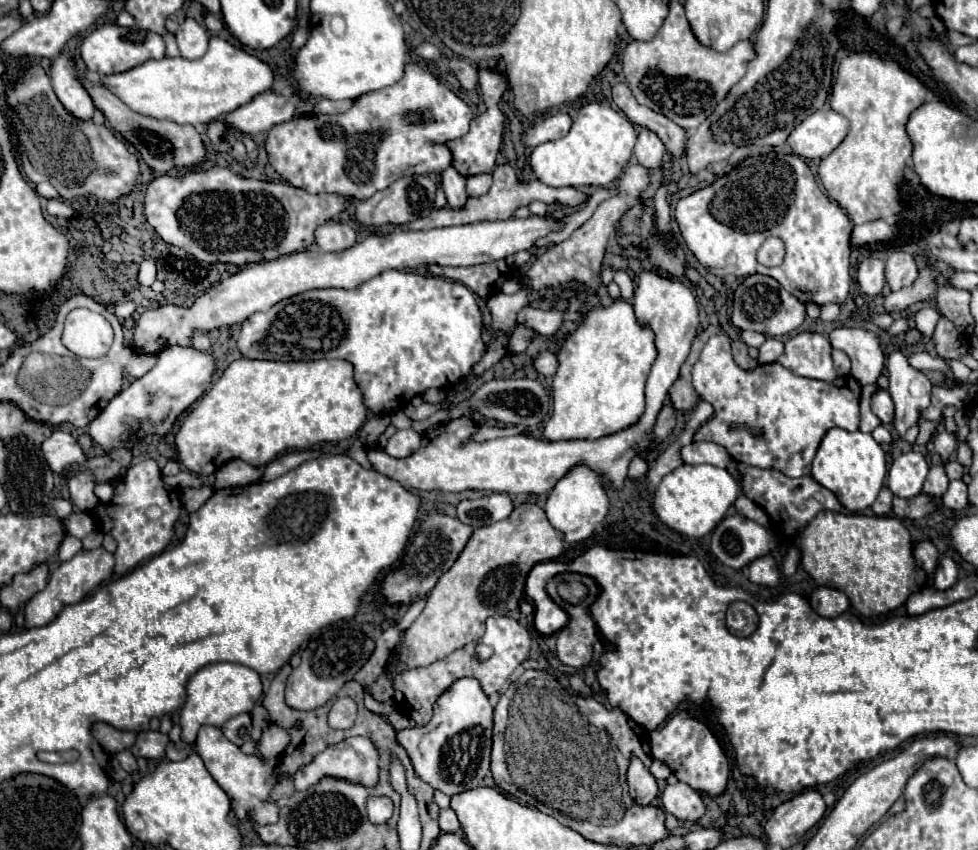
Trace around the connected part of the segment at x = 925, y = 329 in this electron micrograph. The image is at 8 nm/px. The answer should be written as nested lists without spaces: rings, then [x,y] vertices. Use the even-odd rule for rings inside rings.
[[[921,307],[919,311],[913,313],[915,327],[917,327],[923,335],[927,335],[927,337],[931,337],[931,333],[933,333],[939,317],[941,317],[941,315],[939,315],[939,311],[937,311],[935,307]]]

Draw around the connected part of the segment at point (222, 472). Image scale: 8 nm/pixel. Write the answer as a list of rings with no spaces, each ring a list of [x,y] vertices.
[[[229,461],[215,473],[213,489],[223,489],[231,485],[249,485],[261,479],[265,467],[255,467],[247,461]]]

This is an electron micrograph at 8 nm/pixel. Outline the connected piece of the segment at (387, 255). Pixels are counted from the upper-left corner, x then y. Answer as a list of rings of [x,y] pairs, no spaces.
[[[529,215],[525,219],[509,217],[503,221],[481,221],[467,225],[451,225],[429,231],[405,231],[395,229],[383,235],[369,235],[363,241],[355,243],[345,251],[323,253],[323,251],[299,251],[291,255],[283,255],[273,261],[255,263],[251,267],[241,269],[239,273],[223,279],[213,285],[205,295],[197,297],[195,303],[185,309],[177,305],[163,305],[157,309],[149,309],[141,315],[135,327],[135,335],[129,345],[139,353],[157,353],[171,345],[191,345],[191,337],[195,329],[211,331],[217,327],[241,325],[247,317],[257,311],[267,311],[275,303],[325,287],[343,287],[355,289],[361,283],[373,279],[375,275],[387,269],[415,269],[419,265],[479,265],[505,259],[517,251],[529,251],[539,237],[545,237],[553,231],[559,231],[563,223],[551,215]]]

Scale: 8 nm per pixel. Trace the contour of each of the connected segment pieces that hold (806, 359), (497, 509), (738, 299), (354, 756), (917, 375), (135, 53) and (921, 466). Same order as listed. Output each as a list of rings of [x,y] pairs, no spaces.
[[[801,333],[801,335],[791,337],[785,343],[785,353],[779,357],[779,363],[799,377],[809,377],[809,379],[819,379],[819,381],[833,381],[837,377],[837,371],[831,361],[831,343],[827,337],[819,333]]]
[[[493,493],[489,497],[467,499],[457,505],[457,517],[471,527],[485,527],[503,521],[511,515],[513,503],[505,493]]]
[[[751,275],[735,291],[731,321],[739,329],[759,331],[765,337],[781,337],[799,329],[803,319],[805,319],[805,305],[791,293],[787,293],[773,277]]]
[[[351,737],[347,741],[341,741],[333,747],[327,747],[323,753],[319,753],[315,757],[315,761],[311,761],[311,765],[303,767],[297,775],[295,775],[295,785],[297,789],[307,789],[309,785],[315,785],[315,781],[319,781],[321,777],[329,775],[329,777],[343,777],[347,781],[359,781],[361,785],[375,785],[377,775],[379,775],[379,755],[375,745],[371,743],[371,739],[367,737]]]
[[[893,349],[887,357],[887,375],[889,375],[889,395],[895,403],[895,429],[903,435],[911,425],[921,417],[921,411],[929,405],[931,381],[927,375],[909,365],[907,355],[899,349]]]
[[[101,25],[87,33],[81,43],[81,57],[89,71],[97,71],[101,75],[113,75],[129,71],[149,59],[163,59],[165,57],[165,41],[161,35],[143,31],[139,27],[119,27],[119,25]]]
[[[917,451],[901,453],[887,475],[887,487],[893,491],[893,495],[909,499],[921,493],[925,477],[929,473],[929,463],[925,457]]]

